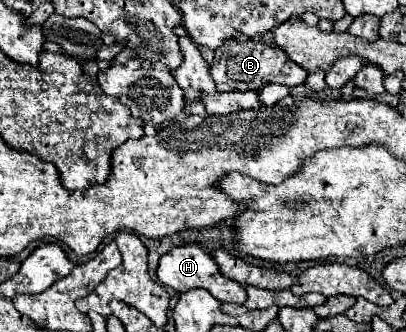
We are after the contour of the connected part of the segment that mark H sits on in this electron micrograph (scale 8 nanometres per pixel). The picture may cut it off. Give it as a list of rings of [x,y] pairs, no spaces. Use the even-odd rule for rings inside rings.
[[[185,244],[185,246],[177,246],[173,248],[169,254],[165,254],[159,260],[159,268],[157,268],[157,280],[163,286],[173,286],[175,292],[187,292],[191,288],[203,288],[207,292],[211,292],[219,302],[231,302],[231,304],[243,304],[247,300],[247,292],[245,286],[241,286],[239,282],[233,282],[229,278],[225,278],[215,260],[199,246],[199,244]]]

